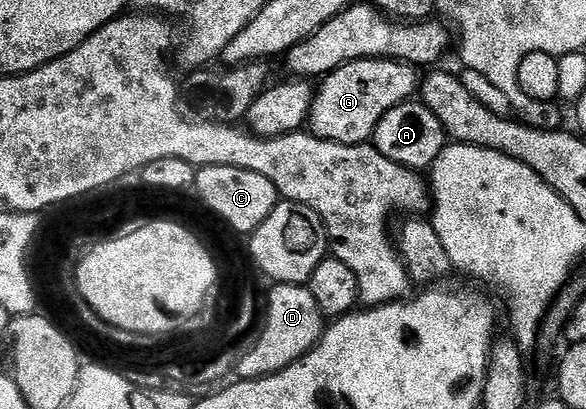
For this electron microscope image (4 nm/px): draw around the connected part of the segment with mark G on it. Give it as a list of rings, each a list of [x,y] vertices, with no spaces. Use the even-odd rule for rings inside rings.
[[[384,56],[375,60],[353,60],[340,66],[335,72],[329,72],[328,75],[321,77],[317,85],[308,121],[309,131],[322,140],[331,140],[341,144],[367,143],[373,137],[376,126],[380,126],[380,118],[384,118],[384,114],[388,114],[392,106],[400,106],[419,91],[420,76],[414,72],[417,71],[403,60]]]

